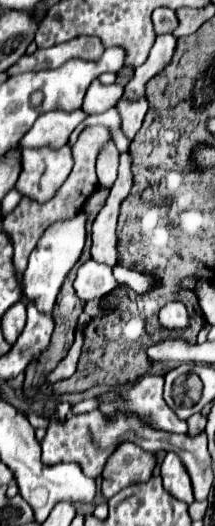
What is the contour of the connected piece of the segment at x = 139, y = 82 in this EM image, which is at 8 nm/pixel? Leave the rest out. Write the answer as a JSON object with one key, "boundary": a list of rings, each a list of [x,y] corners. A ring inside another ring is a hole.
{"boundary":[[[157,35],[157,41],[147,57],[147,61],[135,69],[135,75],[133,79],[127,83],[125,93],[129,99],[131,95],[139,97],[141,93],[145,93],[145,83],[155,77],[155,73],[161,73],[169,63],[171,63],[171,57],[175,55],[175,45],[177,45],[177,39],[173,35]]]}

